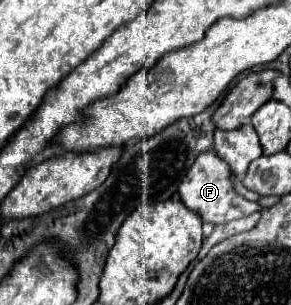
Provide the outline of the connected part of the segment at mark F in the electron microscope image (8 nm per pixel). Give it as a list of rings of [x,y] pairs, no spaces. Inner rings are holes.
[[[213,151],[201,153],[195,163],[191,165],[191,169],[187,171],[183,183],[179,185],[179,197],[185,203],[187,209],[195,211],[197,215],[201,215],[201,219],[205,223],[213,223],[213,225],[225,225],[229,221],[241,219],[251,215],[253,211],[259,211],[261,207],[253,201],[247,201],[245,197],[237,195],[233,191],[231,185],[231,171],[227,169],[227,163],[223,163]]]

